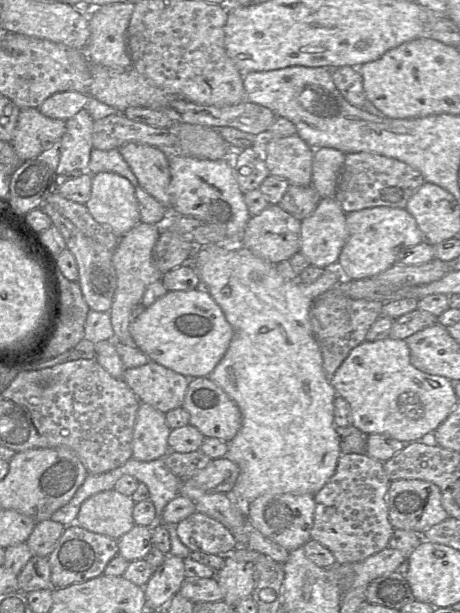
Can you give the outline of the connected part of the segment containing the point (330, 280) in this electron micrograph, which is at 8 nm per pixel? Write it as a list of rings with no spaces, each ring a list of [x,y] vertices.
[[[209,244],[194,247],[194,255],[190,256],[183,265],[189,265],[196,270],[199,282],[205,284],[207,292],[219,305],[226,320],[233,328],[233,337],[226,353],[208,375],[237,404],[242,416],[241,427],[235,437],[227,442],[227,452],[225,455],[226,458],[238,465],[240,473],[231,492],[225,494],[230,494],[232,499],[242,504],[249,504],[263,495],[279,495],[285,493],[315,495],[334,474],[338,460],[342,454],[337,427],[334,422],[334,400],[337,393],[330,382],[330,378],[324,371],[322,353],[312,331],[309,312],[314,301],[323,293],[335,287],[343,279],[342,275],[336,267],[333,267],[325,269],[324,273],[310,284],[304,284],[298,280],[285,279],[278,273],[274,264],[257,257],[241,245]]]

